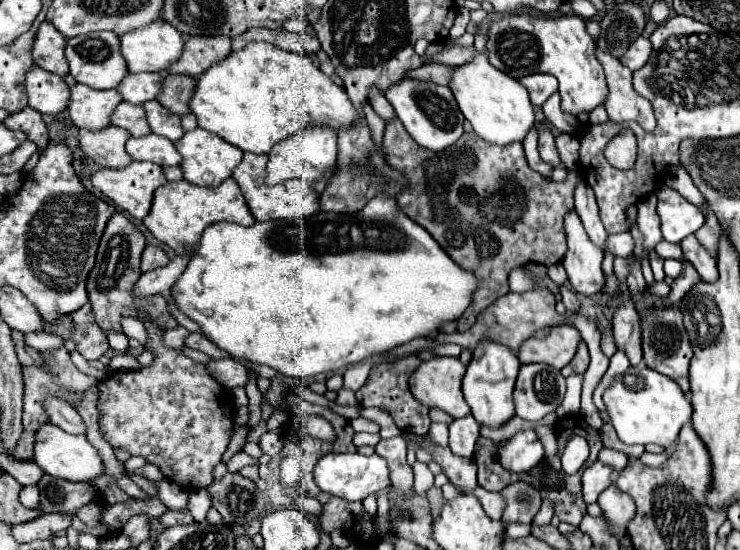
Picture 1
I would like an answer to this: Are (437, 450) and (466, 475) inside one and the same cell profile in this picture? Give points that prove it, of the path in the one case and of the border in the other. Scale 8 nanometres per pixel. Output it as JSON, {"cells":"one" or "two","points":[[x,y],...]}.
{"cells":"one","points":[[453,462]]}

